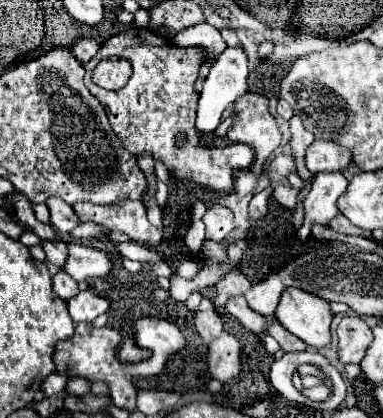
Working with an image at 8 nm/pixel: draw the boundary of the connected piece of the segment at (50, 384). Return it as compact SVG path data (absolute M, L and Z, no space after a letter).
M54 371L52 375L48 375L46 377L46 381L42 383L42 391L44 391L44 395L56 395L56 393L60 393L64 387L66 387L66 381L68 381L68 373L58 373L58 371Z

